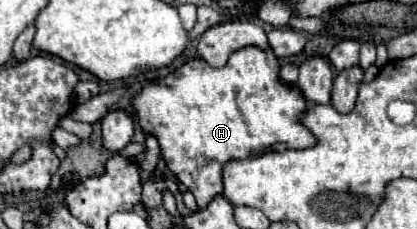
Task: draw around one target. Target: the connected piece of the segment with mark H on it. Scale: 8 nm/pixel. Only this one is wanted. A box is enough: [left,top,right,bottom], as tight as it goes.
[131,47,315,209]

